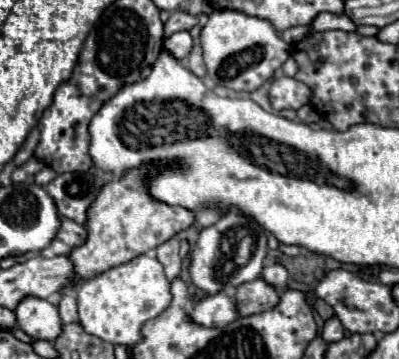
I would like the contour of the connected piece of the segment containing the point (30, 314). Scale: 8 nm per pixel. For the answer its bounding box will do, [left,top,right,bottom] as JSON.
[17,296,61,340]

